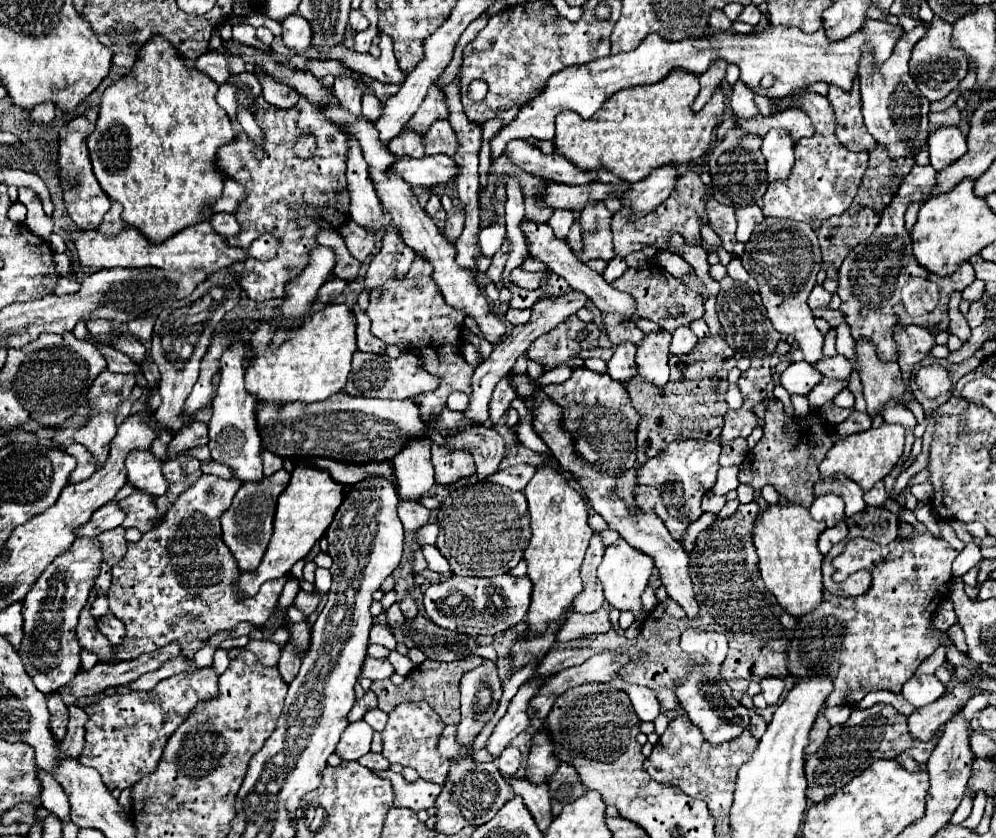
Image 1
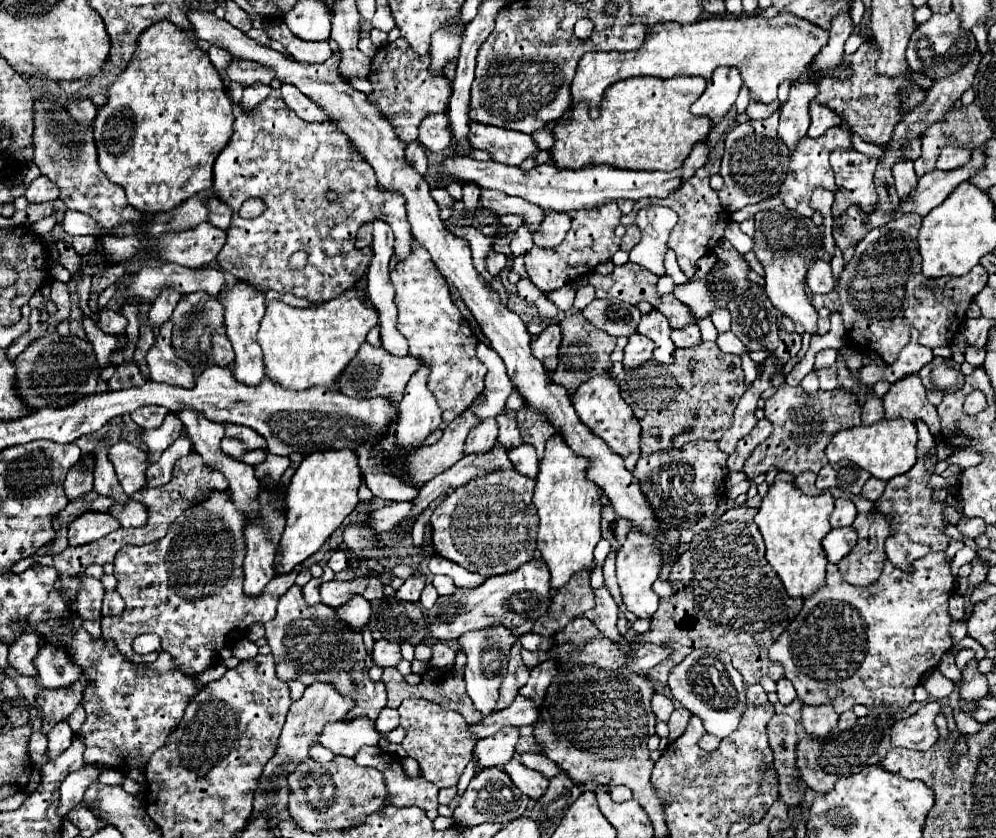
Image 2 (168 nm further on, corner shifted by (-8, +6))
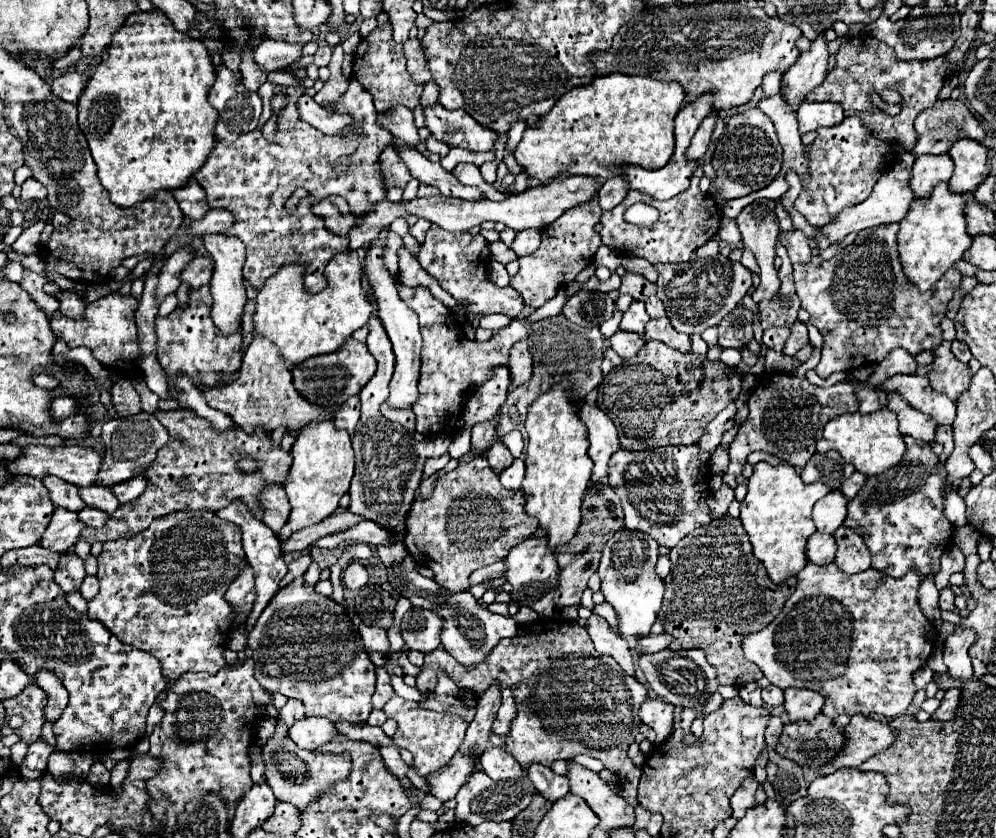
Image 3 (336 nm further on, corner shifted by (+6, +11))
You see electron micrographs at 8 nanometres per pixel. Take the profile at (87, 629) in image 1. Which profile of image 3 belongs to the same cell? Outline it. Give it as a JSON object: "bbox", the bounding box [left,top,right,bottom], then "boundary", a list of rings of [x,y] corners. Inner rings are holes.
{"bbox":[55,550,85,592],"boundary":[[[73,550],[65,552],[57,564],[55,582],[61,586],[63,592],[73,592],[73,590],[79,590],[83,578],[85,578],[83,560]]]}

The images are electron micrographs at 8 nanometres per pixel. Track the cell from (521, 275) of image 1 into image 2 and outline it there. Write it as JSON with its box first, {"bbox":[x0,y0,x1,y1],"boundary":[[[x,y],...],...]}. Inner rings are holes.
{"bbox":[525,203,621,291],"boundary":[[[607,203],[599,209],[581,209],[571,213],[573,217],[573,227],[569,229],[567,237],[563,239],[561,245],[557,245],[555,249],[539,249],[533,247],[527,255],[525,255],[525,267],[529,273],[529,279],[535,287],[539,287],[541,291],[553,291],[563,287],[565,283],[581,277],[583,273],[591,273],[595,269],[597,263],[609,261],[617,251],[619,251],[619,243],[621,239],[615,235],[615,227],[619,225],[621,219],[621,211],[617,207],[617,203]]]}

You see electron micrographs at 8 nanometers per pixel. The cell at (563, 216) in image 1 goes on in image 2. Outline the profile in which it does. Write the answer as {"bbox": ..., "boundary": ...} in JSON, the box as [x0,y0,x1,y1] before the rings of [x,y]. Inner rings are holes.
{"bbox":[533,211,571,249],"boundary":[[[551,211],[551,213],[545,215],[539,233],[533,235],[535,245],[543,247],[543,249],[553,249],[565,239],[569,229],[571,229],[571,215],[569,213],[553,213]]]}

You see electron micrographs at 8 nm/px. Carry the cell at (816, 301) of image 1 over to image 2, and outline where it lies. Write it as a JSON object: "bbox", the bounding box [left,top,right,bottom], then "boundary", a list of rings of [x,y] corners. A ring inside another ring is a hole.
{"bbox":[807,261,835,293],"boundary":[[[817,261],[811,271],[807,273],[807,285],[813,293],[831,293],[831,289],[835,287],[835,279],[831,273],[831,265],[825,261]]]}

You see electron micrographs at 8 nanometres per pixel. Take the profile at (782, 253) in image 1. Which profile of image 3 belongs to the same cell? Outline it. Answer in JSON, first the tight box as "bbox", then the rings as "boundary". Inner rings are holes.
{"bbox":[735,200,779,302],"boundary":[[[755,200],[753,204],[745,206],[739,216],[735,218],[737,226],[739,226],[739,232],[741,232],[741,238],[743,238],[743,246],[749,248],[755,258],[757,258],[757,264],[761,268],[761,286],[753,292],[753,300],[755,302],[761,302],[765,298],[771,298],[779,292],[779,276],[777,276],[777,270],[775,270],[775,244],[777,244],[777,234],[779,234],[779,222],[777,222],[777,216],[775,216],[775,202],[773,200]]]}

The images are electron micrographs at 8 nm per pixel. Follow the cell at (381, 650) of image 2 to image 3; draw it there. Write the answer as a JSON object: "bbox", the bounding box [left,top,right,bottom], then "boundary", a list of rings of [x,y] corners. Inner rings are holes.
{"bbox":[359,624,389,654],"boundary":[[[361,624],[359,626],[359,632],[363,636],[363,642],[365,642],[365,648],[367,650],[375,650],[375,652],[381,652],[381,654],[385,654],[389,650],[389,640],[387,640],[385,628]]]}

